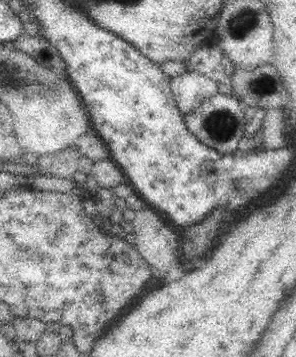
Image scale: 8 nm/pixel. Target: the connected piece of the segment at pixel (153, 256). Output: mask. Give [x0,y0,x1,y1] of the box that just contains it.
[132,206,181,285]

